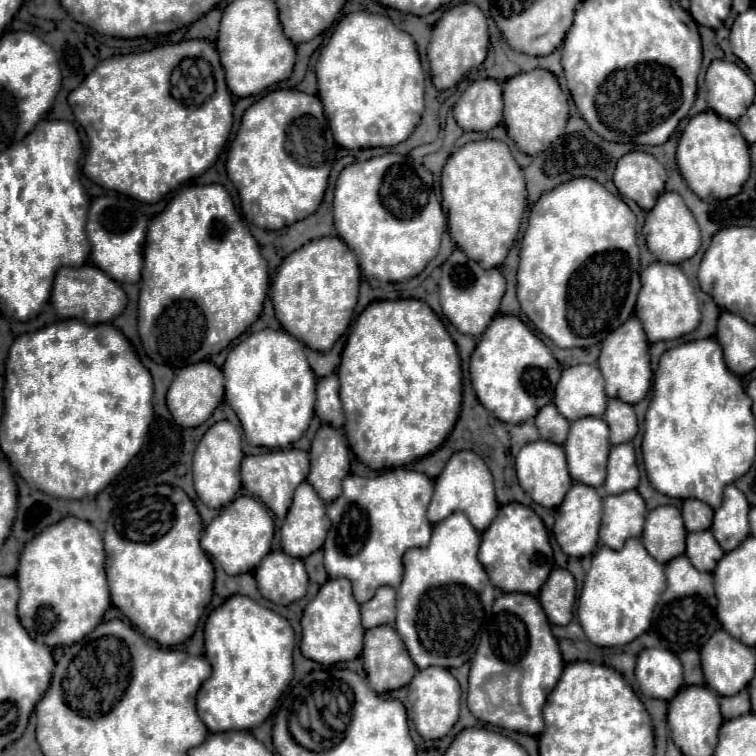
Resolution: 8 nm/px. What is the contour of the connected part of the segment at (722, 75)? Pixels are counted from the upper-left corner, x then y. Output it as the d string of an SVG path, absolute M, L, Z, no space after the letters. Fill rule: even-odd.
M713 60L707 68L705 84L709 108L733 122L745 114L755 98L753 80L735 62Z

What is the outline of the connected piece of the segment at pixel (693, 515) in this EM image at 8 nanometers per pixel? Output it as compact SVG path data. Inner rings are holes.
M693 498L685 500L683 508L681 508L681 514L683 514L683 520L685 520L687 532L709 530L711 522L713 522L713 508L707 506L701 500L693 500Z

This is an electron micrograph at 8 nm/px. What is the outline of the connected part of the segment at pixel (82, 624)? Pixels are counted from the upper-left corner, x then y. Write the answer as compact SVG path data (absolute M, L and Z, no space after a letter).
M67 516L45 528L25 544L17 582L21 590L19 620L35 642L49 648L79 642L95 630L105 610L111 606L105 576L105 550L99 530L75 516Z

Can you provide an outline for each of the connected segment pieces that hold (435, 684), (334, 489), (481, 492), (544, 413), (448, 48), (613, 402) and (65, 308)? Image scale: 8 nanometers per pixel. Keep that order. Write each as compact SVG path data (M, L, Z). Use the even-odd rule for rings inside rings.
M429 666L429 670L419 670L413 676L407 690L409 690L409 702L413 706L413 724L417 732L423 738L431 738L431 740L439 740L447 736L459 718L461 688L457 678L441 666Z
M323 424L309 450L311 472L307 482L321 494L325 502L333 502L341 494L341 480L349 474L349 444L341 428Z
M455 452L449 462L445 464L445 470L435 478L435 494L427 510L427 518L431 524L437 524L445 520L453 512L463 512L475 526L477 532L483 532L489 522L493 522L499 502L495 498L495 488L493 488L493 476L485 462L475 454L475 452ZM441 476L441 482L439 482Z
M549 404L549 406L543 406L535 418L535 424L539 428L539 434L541 434L541 440L549 440L549 442L555 442L555 444L563 444L567 434L569 434L569 420L567 418L561 418L559 410Z
M459 4L449 8L441 20L433 28L433 36L427 48L427 60L431 66L431 76L433 76L433 86L437 90L447 90L455 86L465 72L471 68L479 66L489 48L489 34L487 34L487 20L479 6L475 4Z
M609 398L603 418L609 424L609 430L611 430L611 438L609 440L611 440L613 446L633 440L637 430L639 430L633 406L625 404L625 402L617 400L617 398Z
M91 264L83 268L65 266L55 276L51 304L55 306L61 318L75 318L75 320L83 320L85 324L95 326L103 322L111 322L115 316L119 316L127 306L127 294L117 282L113 282L113 278L107 278L107 274L99 270L97 266L91 266Z

